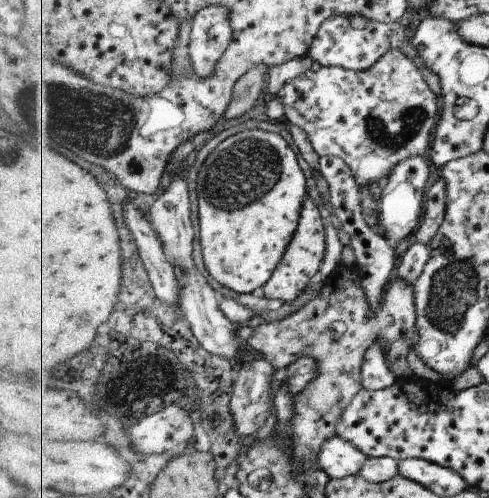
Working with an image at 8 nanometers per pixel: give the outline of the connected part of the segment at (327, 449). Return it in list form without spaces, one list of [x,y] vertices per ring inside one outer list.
[[[333,436],[323,444],[319,452],[319,466],[331,479],[341,479],[350,475],[359,475],[369,458],[351,442]]]

